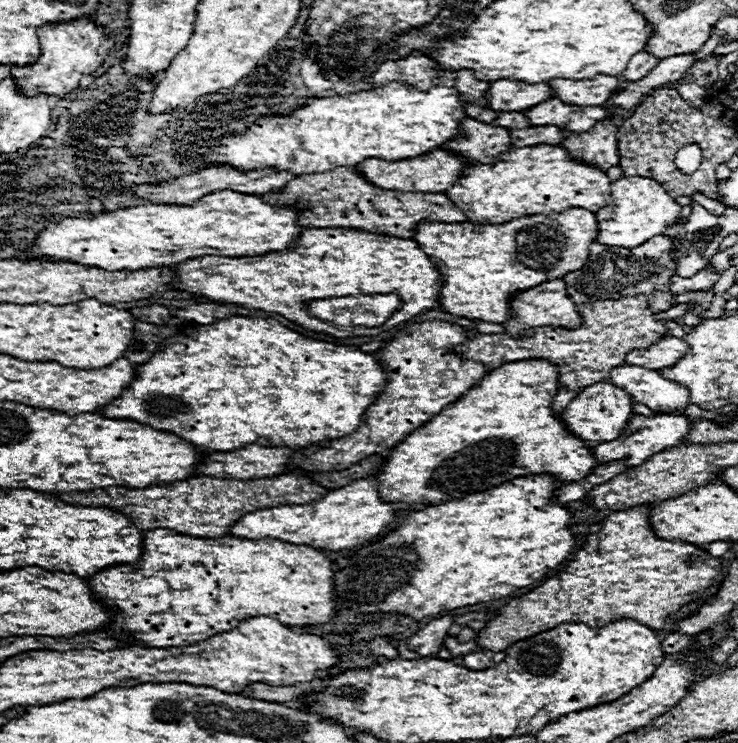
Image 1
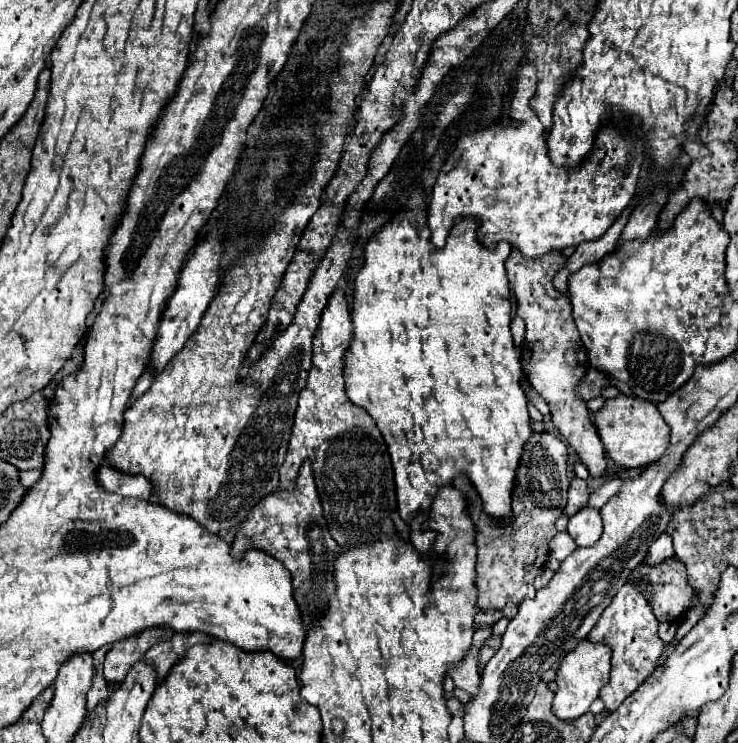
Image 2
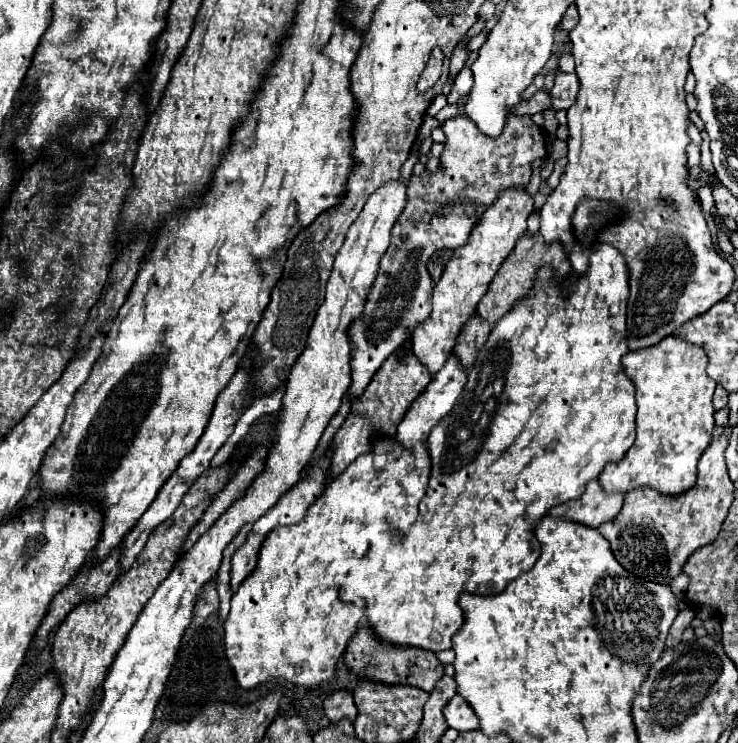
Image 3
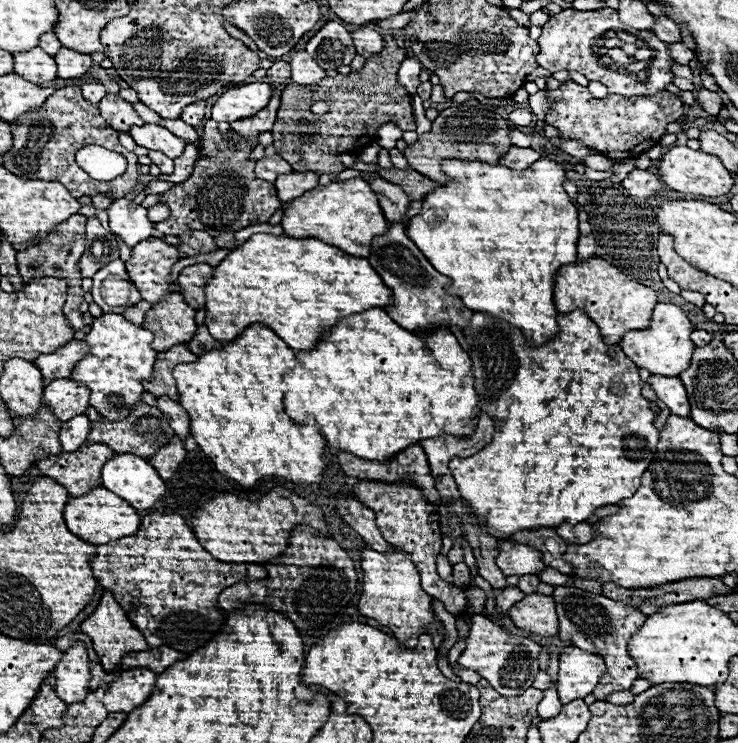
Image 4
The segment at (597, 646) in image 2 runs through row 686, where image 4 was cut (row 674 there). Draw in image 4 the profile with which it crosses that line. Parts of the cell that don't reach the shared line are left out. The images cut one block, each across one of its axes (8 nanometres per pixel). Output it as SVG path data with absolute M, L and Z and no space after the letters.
M576 646L564 648L564 652L560 654L560 670L556 684L560 702L568 704L576 698L588 696L596 688L604 670L604 660L598 654L580 650Z

